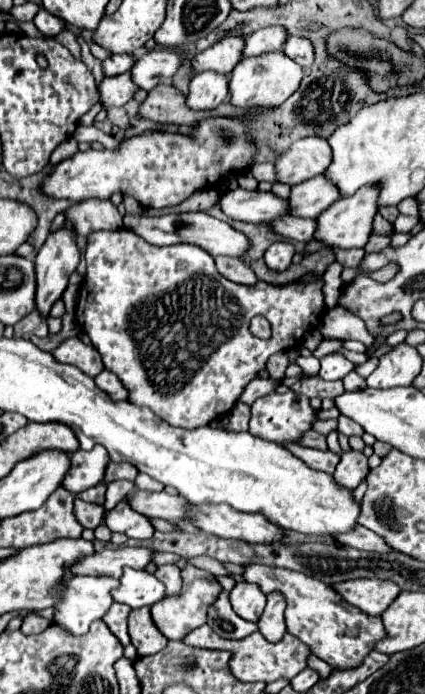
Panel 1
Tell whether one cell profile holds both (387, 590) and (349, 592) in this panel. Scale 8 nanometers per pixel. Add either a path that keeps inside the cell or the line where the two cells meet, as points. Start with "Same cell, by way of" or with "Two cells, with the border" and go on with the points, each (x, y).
Same cell, by way of (356, 601)

